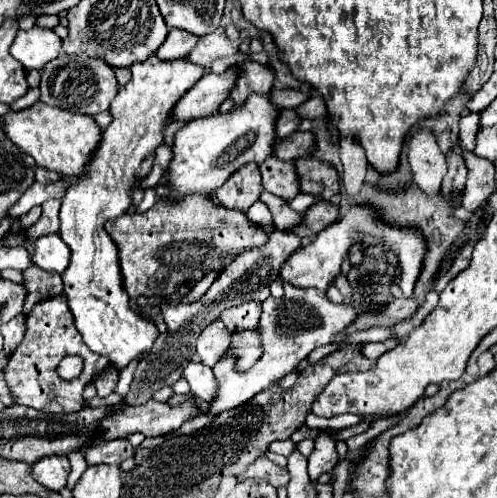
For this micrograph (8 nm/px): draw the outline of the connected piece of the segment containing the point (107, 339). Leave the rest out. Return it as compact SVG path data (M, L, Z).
M148 57L148 61L136 63L130 67L132 77L126 85L120 85L112 105L110 115L112 123L102 129L100 145L96 147L96 153L92 153L92 161L88 161L84 173L76 183L72 183L66 191L66 197L62 199L60 207L60 237L66 241L66 245L72 251L70 265L62 273L64 281L64 295L68 299L68 307L74 313L76 329L80 331L84 343L110 359L112 367L122 371L134 357L142 357L156 341L158 329L154 323L146 321L144 317L130 311L130 297L124 291L122 285L122 273L120 273L120 261L118 261L118 247L112 241L112 237L106 233L104 223L108 219L116 219L126 213L126 209L132 203L132 185L136 175L148 175L154 159L154 149L162 145L162 131L166 129L170 121L170 111L176 105L176 101L204 75L204 67L190 63L188 59L176 59L176 61L162 61L158 57Z

